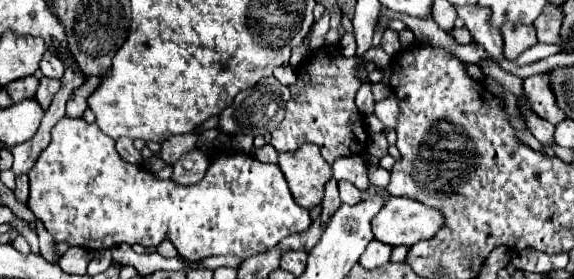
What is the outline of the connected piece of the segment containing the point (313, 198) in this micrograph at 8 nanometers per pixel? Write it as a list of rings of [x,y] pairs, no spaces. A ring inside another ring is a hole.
[[[303,144],[295,152],[279,152],[279,168],[299,206],[311,210],[321,204],[325,184],[333,178],[333,172],[315,144]]]

